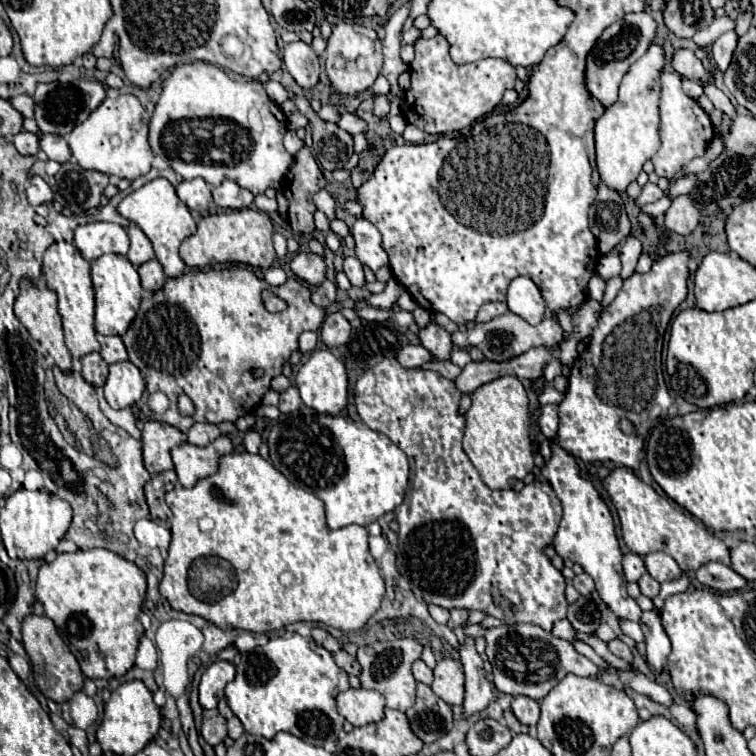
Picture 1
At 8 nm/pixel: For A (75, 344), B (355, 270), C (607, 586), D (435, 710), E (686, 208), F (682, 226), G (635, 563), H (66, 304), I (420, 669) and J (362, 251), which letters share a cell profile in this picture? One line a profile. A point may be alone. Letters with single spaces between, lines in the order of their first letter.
A H
B
C
D
E F
G
I
J

